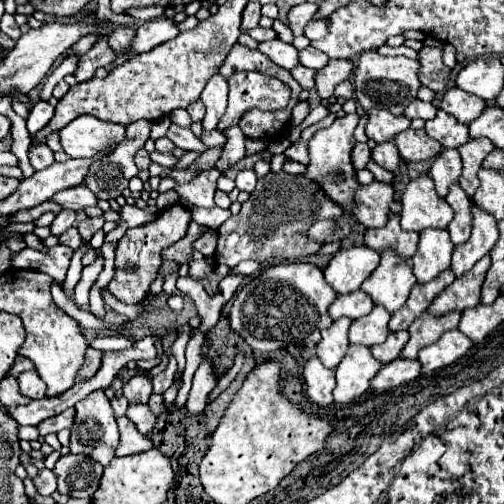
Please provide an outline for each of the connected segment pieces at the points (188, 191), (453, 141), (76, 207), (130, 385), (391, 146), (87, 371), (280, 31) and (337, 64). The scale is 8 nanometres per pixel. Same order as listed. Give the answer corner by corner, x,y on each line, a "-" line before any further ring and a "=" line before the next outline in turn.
209,169
203,171
201,175
197,175
193,181
189,183
177,183
173,177
163,177
159,183
159,193
165,193
169,189
177,191
183,199
189,199
191,203
195,203
197,207
213,207
213,193
215,193
215,181
219,179
221,171
217,169
=
437,111
437,115
429,121
425,121
425,131
429,137
437,139
443,147
459,147
469,141
467,125
453,119
453,115
445,111
=
77,185
77,187
69,187
65,191
57,191
49,201
57,203
65,209
73,209
73,211
81,211
89,205
97,205
95,195
85,185
=
137,375
123,385
123,395
127,397
129,403
147,403
151,391
153,391
151,381
145,375
=
393,141
375,143
371,149
371,159
389,171
397,171
399,167
399,155
397,155
397,147
=
87,349
85,351
85,361
83,361
83,367
77,371
77,375
75,375
75,381
85,381
85,379
89,379
89,377
93,377
95,373
97,373
97,369
101,367
101,357
103,357
103,353
101,351
97,351
97,349
=
275,19
273,23
273,29
277,33
278,39
286,43
292,43
294,36
291,33
286,22
281,21
280,19
=
331,59
323,69
315,73
315,89
321,99
329,99
333,95
335,85
349,79
353,73
353,63
349,59

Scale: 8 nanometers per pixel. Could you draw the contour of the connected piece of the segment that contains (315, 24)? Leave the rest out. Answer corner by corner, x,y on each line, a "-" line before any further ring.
323,19
323,21
309,21
303,35
305,35
309,41
315,41
315,39
319,39
319,35
321,35
323,31
327,31
327,19

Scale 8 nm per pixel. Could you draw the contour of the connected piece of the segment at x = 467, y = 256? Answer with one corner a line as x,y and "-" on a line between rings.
475,203
471,205
471,215
473,215
471,237
453,251
451,269
457,277
469,271
485,253
491,253
493,243
497,241
497,221
487,211
479,209

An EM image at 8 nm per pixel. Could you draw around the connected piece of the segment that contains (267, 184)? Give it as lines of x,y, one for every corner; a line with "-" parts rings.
285,171
267,173
257,179
257,187
251,197
243,203
237,215
231,215
219,229
215,263
235,267
245,259
253,259
261,265
271,263
271,259
299,261
307,255
315,255
321,243
309,239
309,227
321,219
339,219
341,207
333,203
321,185
307,179
305,175
289,175

